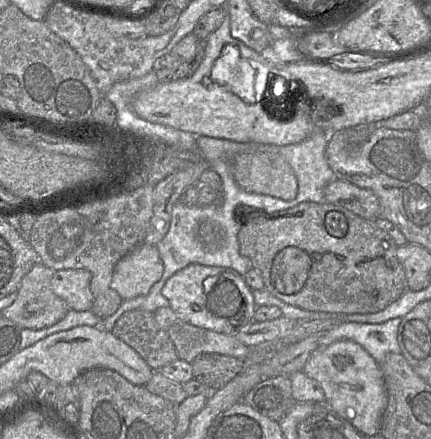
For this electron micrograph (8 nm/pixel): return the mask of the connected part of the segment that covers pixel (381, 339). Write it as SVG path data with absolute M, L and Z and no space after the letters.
M401 318L384 323L342 322L335 328L320 332L318 347L340 340L350 340L365 349L381 365L389 353L401 353L397 332Z

